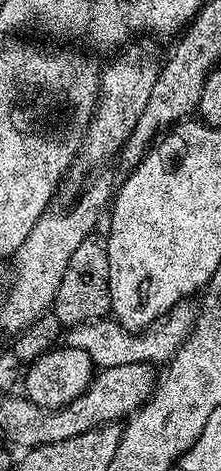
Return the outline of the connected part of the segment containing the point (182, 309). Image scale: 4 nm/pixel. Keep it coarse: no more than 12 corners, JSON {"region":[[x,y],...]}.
{"region":[[191,302],[146,331],[114,318],[66,329],[99,370],[163,366],[194,332]]}

